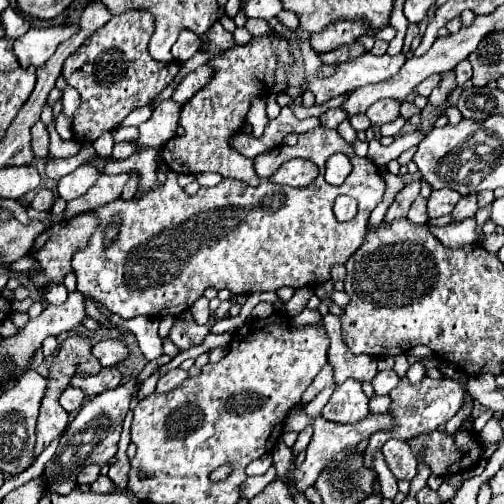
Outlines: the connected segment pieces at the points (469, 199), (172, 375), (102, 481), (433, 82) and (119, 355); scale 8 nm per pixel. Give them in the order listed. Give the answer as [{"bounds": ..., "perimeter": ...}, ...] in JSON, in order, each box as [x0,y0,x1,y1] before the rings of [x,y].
[{"bounds":[452,195,478,221],"perimeter":[[[464,195],[452,211],[454,221],[462,221],[478,211],[478,195]]]},{"bounds":[156,369,188,393],"perimeter":[[[170,369],[166,375],[162,375],[162,377],[158,379],[156,391],[158,391],[158,393],[168,393],[168,391],[176,389],[186,377],[188,377],[188,371],[184,371],[184,369]]]},{"bounds":[90,475,114,493],"perimeter":[[[98,475],[98,479],[90,485],[90,489],[96,493],[108,493],[108,491],[114,491],[114,485],[106,475]]]},{"bounds":[416,75,440,97],"perimeter":[[[430,75],[430,77],[426,77],[426,79],[416,87],[416,93],[428,97],[428,95],[432,93],[432,89],[434,89],[438,83],[440,83],[440,75]]]},{"bounds":[92,339,130,367],"perimeter":[[[112,339],[100,341],[98,345],[94,345],[92,353],[100,361],[102,367],[114,367],[114,365],[118,365],[130,357],[126,343],[124,341],[112,341]]]}]

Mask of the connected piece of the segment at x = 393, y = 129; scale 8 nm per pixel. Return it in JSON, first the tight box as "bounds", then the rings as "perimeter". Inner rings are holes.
{"bounds":[382,117,406,137],"perimeter":[[[400,117],[400,119],[392,121],[392,123],[384,123],[382,125],[382,137],[394,137],[394,135],[398,135],[398,131],[404,127],[404,123],[406,123],[404,117]]]}

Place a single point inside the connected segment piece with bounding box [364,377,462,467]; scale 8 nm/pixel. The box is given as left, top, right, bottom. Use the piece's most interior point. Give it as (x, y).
(419, 408)

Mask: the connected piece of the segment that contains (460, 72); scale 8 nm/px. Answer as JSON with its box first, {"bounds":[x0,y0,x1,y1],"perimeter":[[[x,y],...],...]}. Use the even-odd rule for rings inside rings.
{"bounds":[454,59,472,85],"perimeter":[[[464,59],[462,63],[458,63],[454,71],[456,71],[456,81],[458,81],[458,85],[464,85],[464,83],[472,77],[472,65],[470,65],[468,59]]]}

